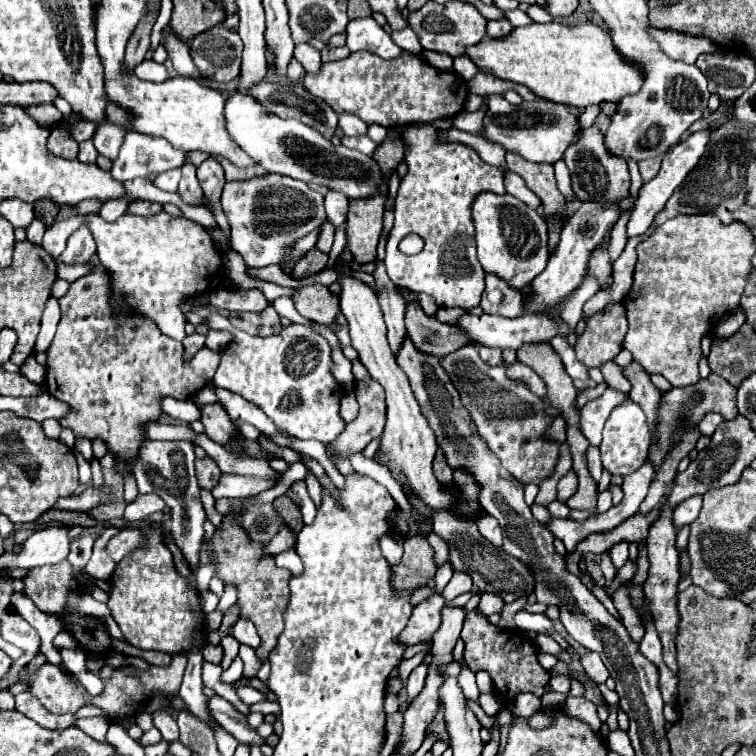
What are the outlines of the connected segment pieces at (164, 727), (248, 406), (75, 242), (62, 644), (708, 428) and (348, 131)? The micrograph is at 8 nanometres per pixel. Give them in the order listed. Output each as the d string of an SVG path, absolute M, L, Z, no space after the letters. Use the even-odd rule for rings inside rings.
M163 710L155 712L155 714L153 714L153 724L155 724L155 728L163 734L163 738L165 738L167 742L173 742L173 740L179 738L177 722L175 722L167 712L163 712Z
M217 388L217 396L221 400L221 404L225 406L227 414L231 420L243 420L243 422L249 422L253 426L257 426L261 432L265 434L283 434L275 428L275 424L257 408L253 406L251 402L239 398L237 394L229 392L229 390L223 390L223 388Z
M81 226L79 230L75 230L67 242L67 250L57 258L57 264L67 262L67 264L87 264L87 260L95 254L95 240L93 234L87 226Z
M59 632L55 638L53 638L53 646L55 648L59 648L59 650L63 650L63 648L77 648L77 642L75 642L75 638L69 634L69 632Z
M709 412L709 414L703 416L703 422L699 424L699 428L701 428L701 432L703 432L705 436L711 436L711 434L717 430L717 426L719 426L721 422L723 422L723 418L721 418L719 414Z
M339 114L339 126L343 128L345 136L361 136L367 134L367 124L361 122L361 118L353 116L353 114Z

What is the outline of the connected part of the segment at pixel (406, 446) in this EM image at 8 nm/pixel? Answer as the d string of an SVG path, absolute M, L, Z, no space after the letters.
M343 250L341 258L345 260L345 264L335 266L335 268L341 274L339 282L341 282L343 290L339 294L339 302L341 302L341 312L347 318L351 346L357 350L361 364L385 388L385 394L387 394L387 424L381 434L375 462L379 462L391 470L391 474L397 478L397 482L405 490L405 496L409 498L413 510L419 516L431 520L431 514L435 510L445 510L445 506L449 506L449 498L445 498L445 490L441 490L441 482L433 476L433 470L431 470L435 450L437 450L435 434L429 428L429 424L425 422L425 416L421 414L417 400L413 398L409 378L405 378L405 372L397 366L395 356L391 354L391 348L387 344L387 330L385 330L383 314L381 314L381 308L377 302L377 294L361 280L349 276L351 268L347 264L353 262L353 256L347 250Z

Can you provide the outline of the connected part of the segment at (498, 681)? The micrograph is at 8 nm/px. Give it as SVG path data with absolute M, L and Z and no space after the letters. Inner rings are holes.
M477 610L469 612L463 624L461 638L465 642L465 660L473 672L487 670L493 678L497 696L503 704L511 704L519 692L531 692L535 696L543 696L545 684L549 682L549 672L537 662L537 648L531 640L527 640L519 630L501 632L497 626L489 624L489 620Z

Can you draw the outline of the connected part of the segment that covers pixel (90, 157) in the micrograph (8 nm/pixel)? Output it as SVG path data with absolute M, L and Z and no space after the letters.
M91 140L81 142L81 150L79 150L79 160L81 160L81 162L95 162L97 156L99 156L99 154L97 154L97 150L95 150L95 146L93 146Z

